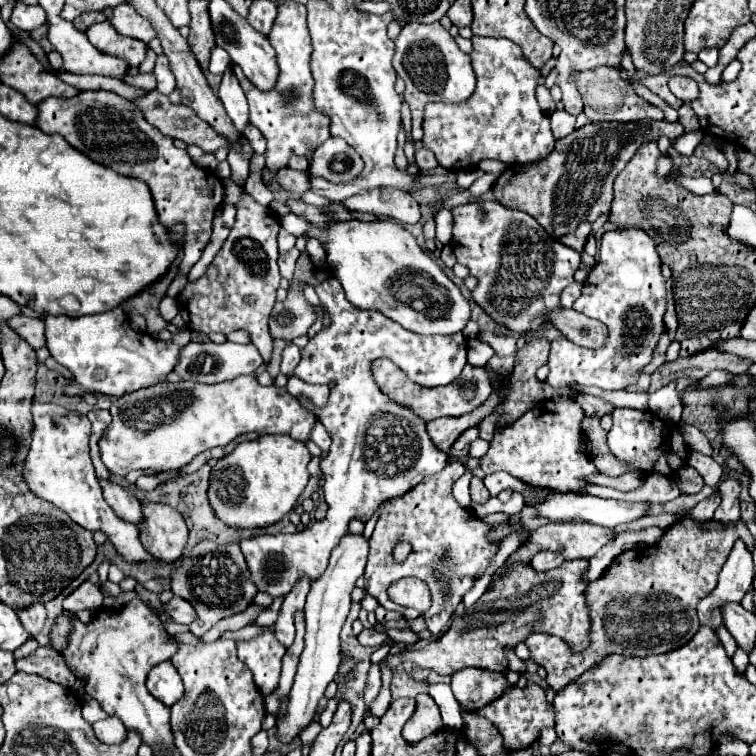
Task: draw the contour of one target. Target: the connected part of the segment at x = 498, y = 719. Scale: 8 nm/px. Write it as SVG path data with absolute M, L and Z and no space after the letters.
M514 686L508 692L504 692L504 696L478 710L478 714L486 716L492 724L496 724L496 728L504 736L504 746L508 752L532 746L532 742L538 740L538 734L544 726L554 726L552 704L546 702L546 692L540 686L528 686L528 688Z

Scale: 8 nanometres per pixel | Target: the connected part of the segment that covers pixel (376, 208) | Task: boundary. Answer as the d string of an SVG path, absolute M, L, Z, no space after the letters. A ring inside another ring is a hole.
M366 190L342 202L350 212L368 212L380 218L392 218L402 224L416 224L420 220L418 202L400 190Z

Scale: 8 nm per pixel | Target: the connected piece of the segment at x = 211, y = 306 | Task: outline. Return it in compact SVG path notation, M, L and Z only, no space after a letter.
M244 194L238 202L236 224L230 230L220 252L214 256L212 264L200 278L196 282L188 282L178 294L180 316L186 316L184 322L190 330L202 334L228 334L234 330L246 330L250 342L264 358L264 364L268 364L272 358L274 340L268 330L268 318L276 302L276 290L280 286L280 272L276 264L278 230L278 216L270 208L260 206L250 194Z

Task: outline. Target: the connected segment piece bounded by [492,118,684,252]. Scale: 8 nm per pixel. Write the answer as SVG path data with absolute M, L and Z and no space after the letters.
M642 120L642 122L592 122L572 134L564 136L556 142L552 154L544 158L544 162L532 162L528 166L508 166L500 178L494 182L492 192L500 204L518 208L528 212L552 238L562 242L564 246L582 252L590 232L592 222L600 214L610 212L612 204L612 182L622 172L622 168L630 162L634 152L640 144L648 140L658 140L660 136L670 138L674 144L682 134L684 126L680 122L656 122L656 120Z

